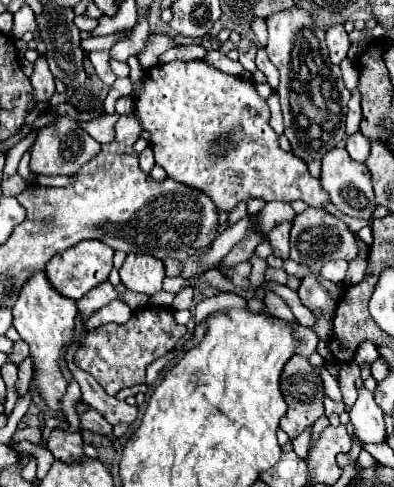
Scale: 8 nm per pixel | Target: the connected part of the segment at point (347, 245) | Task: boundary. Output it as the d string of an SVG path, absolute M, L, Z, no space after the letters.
M308 207L306 211L296 215L292 231L290 231L290 259L318 273L320 267L324 267L324 263L332 259L352 261L356 259L356 255L358 255L356 237L340 217L330 215L324 209L316 209L316 207Z

